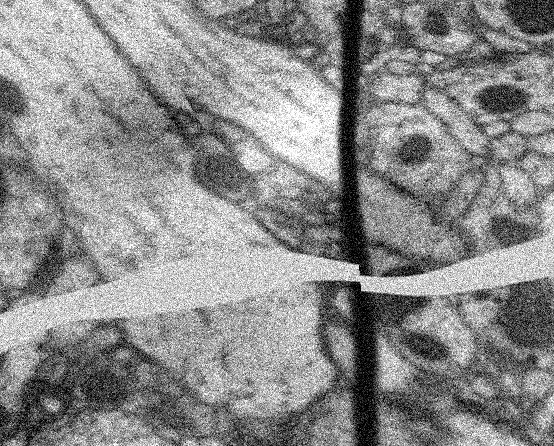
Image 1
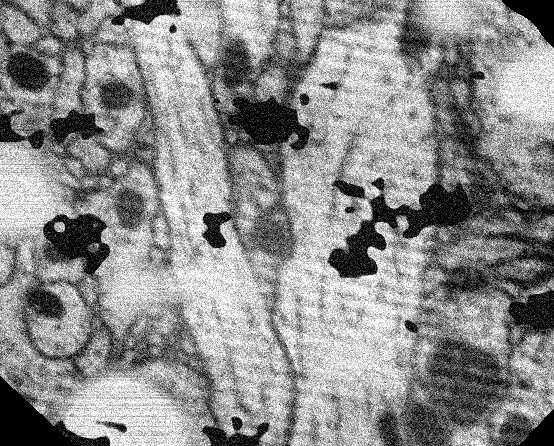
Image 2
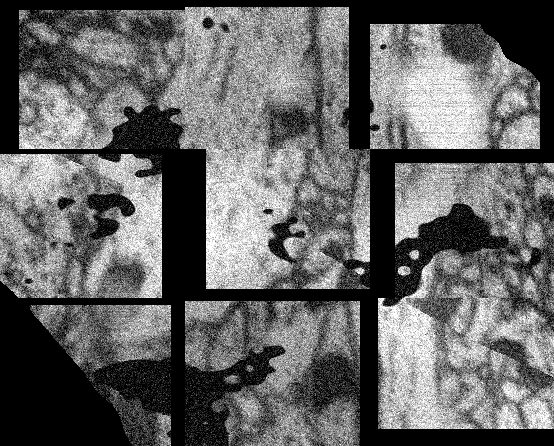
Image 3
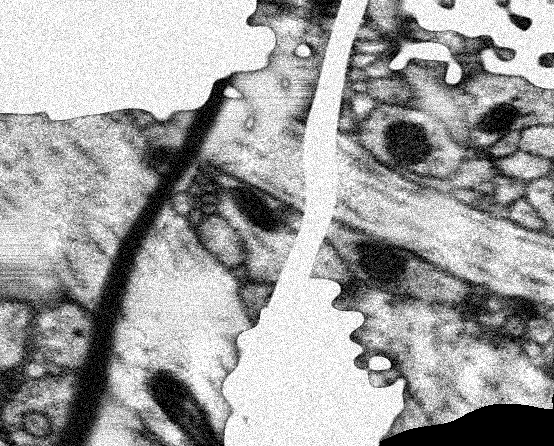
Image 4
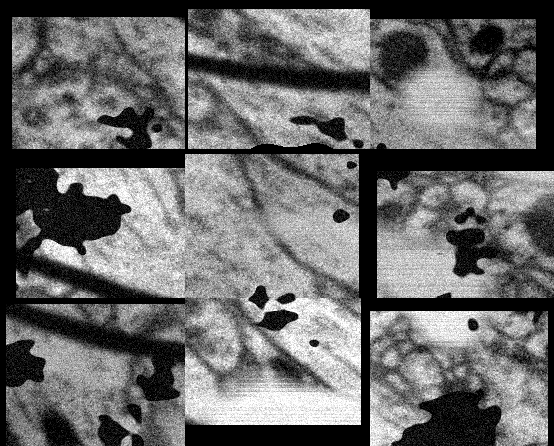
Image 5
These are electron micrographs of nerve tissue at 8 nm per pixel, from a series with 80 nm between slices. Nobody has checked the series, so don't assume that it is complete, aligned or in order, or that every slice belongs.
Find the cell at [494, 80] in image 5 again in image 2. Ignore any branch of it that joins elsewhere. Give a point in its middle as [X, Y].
[34, 3]

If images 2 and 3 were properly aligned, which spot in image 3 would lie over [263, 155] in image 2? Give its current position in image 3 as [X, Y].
[316, 183]

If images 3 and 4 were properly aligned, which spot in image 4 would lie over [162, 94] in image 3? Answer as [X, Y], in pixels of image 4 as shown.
[74, 293]

